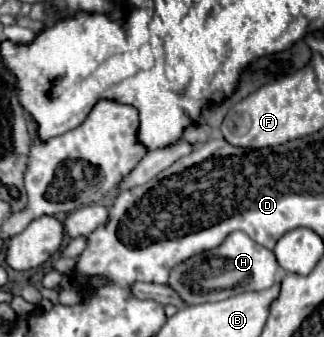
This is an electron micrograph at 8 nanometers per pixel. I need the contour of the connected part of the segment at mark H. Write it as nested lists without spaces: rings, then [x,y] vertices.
[[[234,231],[226,237],[226,241],[220,247],[208,253],[200,253],[188,259],[184,265],[174,267],[168,285],[176,289],[188,305],[198,305],[208,301],[222,301],[238,293],[266,291],[274,285],[276,277],[278,277],[278,261],[274,257],[274,251],[258,245],[246,233]]]

